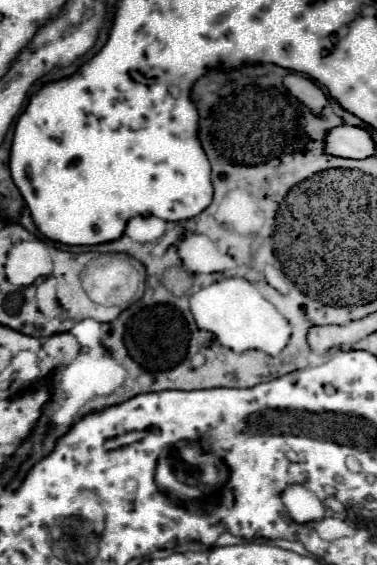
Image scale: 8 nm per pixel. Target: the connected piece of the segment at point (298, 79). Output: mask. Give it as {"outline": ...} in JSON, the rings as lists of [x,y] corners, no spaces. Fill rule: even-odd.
{"outline":[[[287,74],[283,78],[283,86],[305,106],[311,114],[321,114],[327,104],[327,96],[305,76],[301,74]]]}

